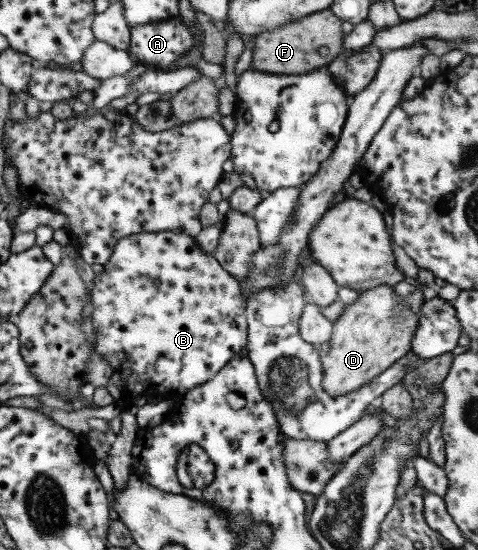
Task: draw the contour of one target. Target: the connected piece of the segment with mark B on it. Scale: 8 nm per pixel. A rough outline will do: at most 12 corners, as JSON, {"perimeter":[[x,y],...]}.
{"perimeter":[[173,231],[115,242],[89,296],[118,406],[244,352],[242,285]]}

